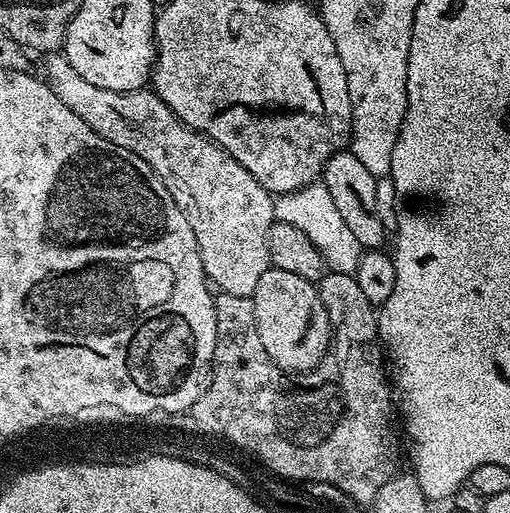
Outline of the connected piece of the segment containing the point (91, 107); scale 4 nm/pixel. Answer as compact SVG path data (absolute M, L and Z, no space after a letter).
M49 52L42 60L42 79L85 126L113 142L113 146L129 150L149 162L153 174L165 182L165 190L169 190L173 202L177 202L187 215L189 226L193 226L193 238L197 238L208 281L219 292L254 297L261 274L272 263L268 240L271 225L277 220L272 194L237 158L181 122L154 90L101 90L101 86L85 82L73 70L66 55Z

